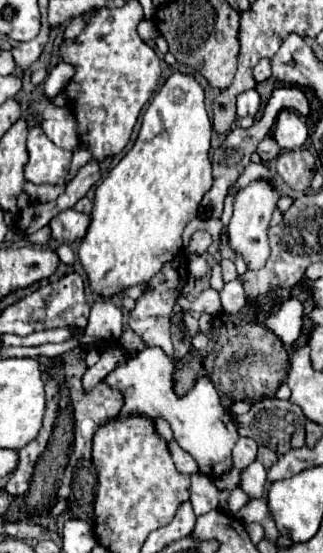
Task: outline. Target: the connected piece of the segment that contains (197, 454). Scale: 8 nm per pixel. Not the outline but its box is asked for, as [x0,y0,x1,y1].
[105,347,239,479]

